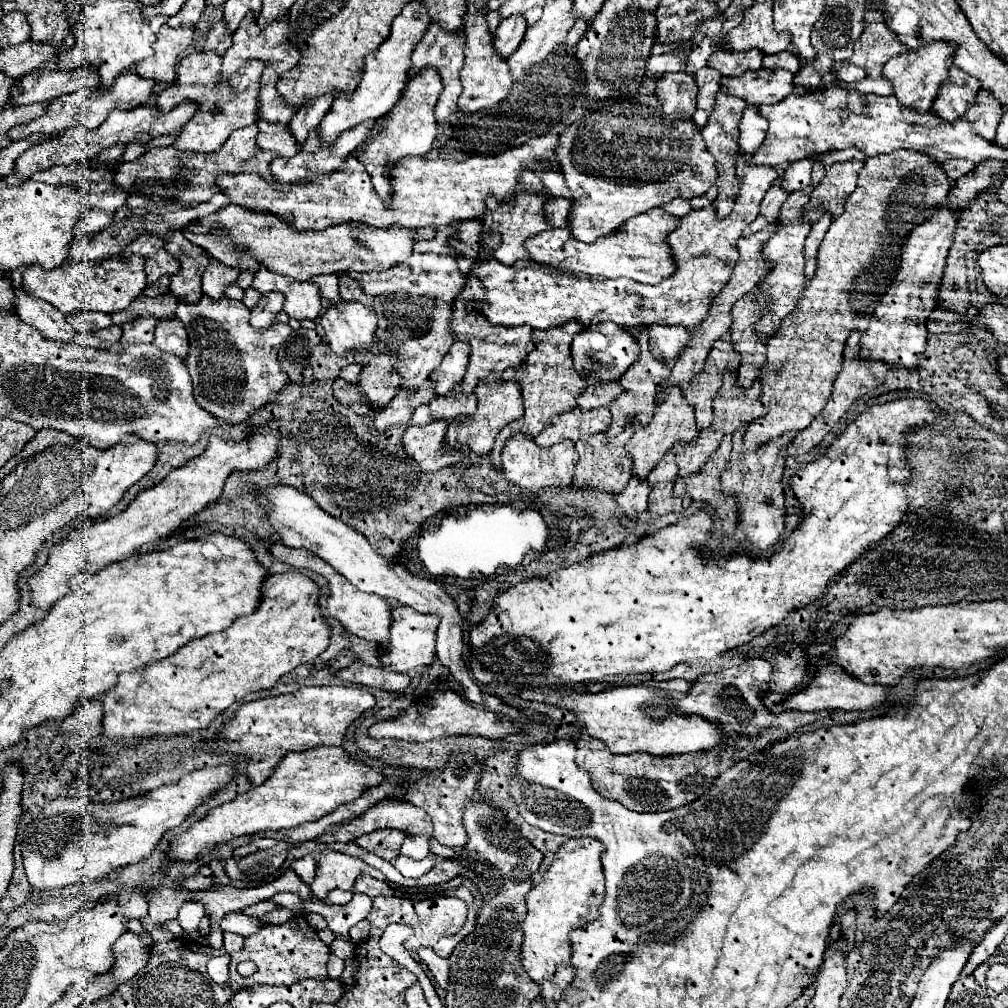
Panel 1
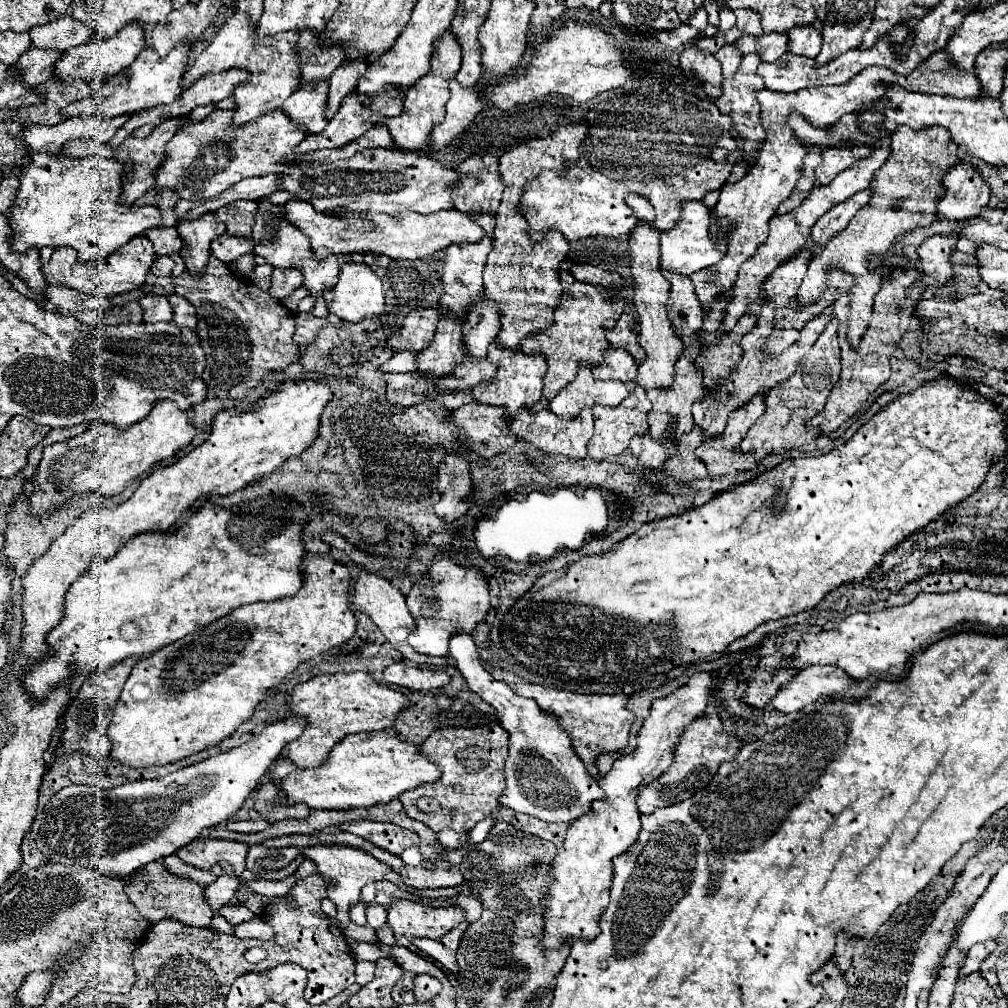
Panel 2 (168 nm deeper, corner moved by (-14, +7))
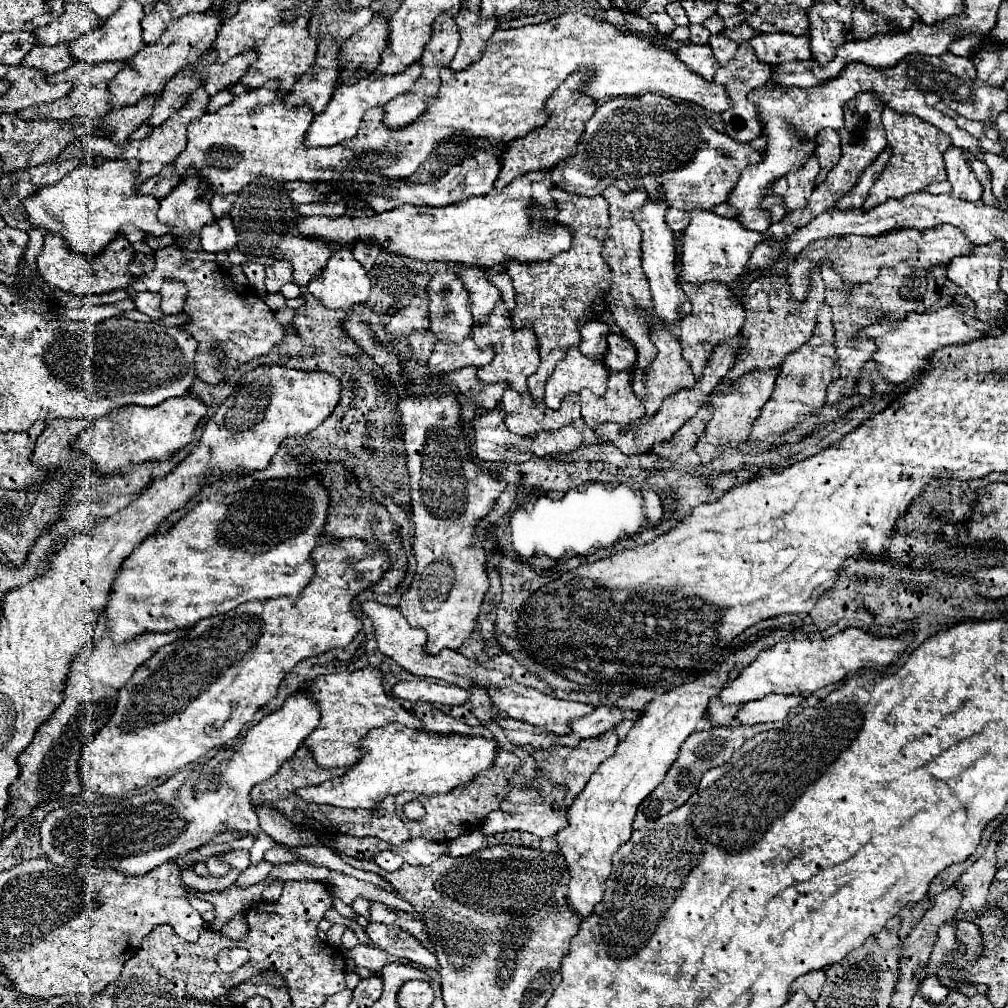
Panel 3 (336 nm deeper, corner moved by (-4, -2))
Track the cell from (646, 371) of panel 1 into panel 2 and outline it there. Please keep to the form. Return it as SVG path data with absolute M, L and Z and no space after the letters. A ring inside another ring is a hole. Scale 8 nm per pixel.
M630 195L626 199L628 205L636 211L638 219L642 219L642 225L634 229L630 237L630 267L632 267L632 277L634 277L634 305L638 311L638 323L640 323L640 343L646 351L646 359L638 365L638 375L636 375L636 385L642 385L646 391L648 389L664 389L672 385L674 379L674 365L678 357L684 353L682 339L672 331L672 325L666 317L666 301L668 301L668 291L670 291L670 281L662 275L660 269L660 245L658 245L658 231L652 229L650 221L654 221L654 207L638 197Z

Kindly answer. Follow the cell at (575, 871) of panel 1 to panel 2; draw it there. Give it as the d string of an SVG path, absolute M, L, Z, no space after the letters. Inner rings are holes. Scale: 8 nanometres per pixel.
M695 673L690 681L664 699L654 699L650 715L638 733L638 747L630 755L622 755L614 761L612 769L600 777L600 787L606 793L604 801L592 803L592 813L586 813L582 821L574 821L566 833L562 851L554 857L550 867L550 885L546 897L542 897L540 907L544 913L544 949L562 949L574 939L592 941L598 929L598 917L608 905L610 885L612 885L612 859L624 853L640 833L640 811L636 807L638 789L660 773L664 773L672 763L674 745L686 725L694 717L700 717L706 709L712 681L716 675Z

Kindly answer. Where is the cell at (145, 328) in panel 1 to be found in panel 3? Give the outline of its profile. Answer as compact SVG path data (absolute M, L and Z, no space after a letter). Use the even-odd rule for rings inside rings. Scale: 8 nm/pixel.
M140 292L136 298L134 298L134 306L136 310L144 312L146 316L150 318L162 318L162 310L160 310L160 294L156 292Z

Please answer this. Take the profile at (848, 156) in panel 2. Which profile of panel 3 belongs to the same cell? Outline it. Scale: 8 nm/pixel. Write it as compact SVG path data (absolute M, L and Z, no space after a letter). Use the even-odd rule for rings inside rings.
M822 130L818 136L816 136L816 158L820 162L820 172L816 176L816 184L820 184L828 170L832 166L836 166L836 162L840 160L840 138L838 138L838 132L836 130Z

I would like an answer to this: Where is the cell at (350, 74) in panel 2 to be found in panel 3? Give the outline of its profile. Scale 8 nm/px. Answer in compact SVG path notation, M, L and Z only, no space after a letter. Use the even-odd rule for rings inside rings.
M380 12L374 18L354 32L348 42L342 46L340 58L342 64L348 66L342 70L340 82L350 82L354 74L362 74L364 70L356 70L358 66L376 68L380 64L380 48L386 46L388 40L388 18Z

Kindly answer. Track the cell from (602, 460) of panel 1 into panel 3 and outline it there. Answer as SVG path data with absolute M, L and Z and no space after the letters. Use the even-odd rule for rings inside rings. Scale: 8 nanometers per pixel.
M612 372L608 376L608 388L604 396L582 390L580 400L582 418L588 422L588 426L616 422L624 430L628 430L632 422L644 418L644 406L630 386L630 372Z

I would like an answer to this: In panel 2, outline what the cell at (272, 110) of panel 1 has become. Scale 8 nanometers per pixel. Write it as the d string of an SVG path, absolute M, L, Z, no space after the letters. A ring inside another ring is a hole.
M302 31L298 37L298 45L306 45L296 49L300 61L300 85L318 85L320 79L330 79L332 71L342 63L342 53L338 49L318 49L314 45L316 33Z

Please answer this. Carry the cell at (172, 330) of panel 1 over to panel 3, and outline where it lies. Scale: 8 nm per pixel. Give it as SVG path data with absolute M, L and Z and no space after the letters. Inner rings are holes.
M166 280L162 290L162 312L164 314L176 314L182 312L184 300L186 300L186 286L180 280Z

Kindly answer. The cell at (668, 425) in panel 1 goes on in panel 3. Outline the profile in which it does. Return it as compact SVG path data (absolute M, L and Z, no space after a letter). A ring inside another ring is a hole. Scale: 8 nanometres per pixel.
M656 322L654 326L650 326L650 340L652 344L656 346L658 354L656 358L652 360L652 364L646 368L646 370L636 370L636 380L632 382L634 386L634 392L638 394L638 398L642 400L644 408L646 408L646 418L650 418L652 414L656 414L656 410L660 408L660 402L676 392L676 390L684 390L688 386L692 386L692 382L696 382L694 374L692 374L692 368L688 366L688 362L682 358L682 348L680 348L680 340L678 336L664 324Z

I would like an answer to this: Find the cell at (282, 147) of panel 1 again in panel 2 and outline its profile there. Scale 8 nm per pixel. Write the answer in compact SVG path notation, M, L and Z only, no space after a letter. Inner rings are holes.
M320 81L318 87L300 87L290 99L284 101L284 113L294 125L300 125L310 135L318 135L326 127L324 117L326 103L326 81Z

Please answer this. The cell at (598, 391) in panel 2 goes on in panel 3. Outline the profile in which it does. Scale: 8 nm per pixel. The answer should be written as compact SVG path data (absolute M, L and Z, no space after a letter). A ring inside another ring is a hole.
M578 346L568 348L566 358L560 360L546 382L544 402L550 410L560 408L562 398L582 388L592 390L594 394L604 394L608 380L608 370L602 362L584 356Z

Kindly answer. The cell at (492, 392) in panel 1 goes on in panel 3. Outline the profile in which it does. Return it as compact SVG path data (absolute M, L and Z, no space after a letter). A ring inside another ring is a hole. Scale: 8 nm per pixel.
M498 302L496 308L492 310L492 314L484 322L480 322L478 326L472 326L472 338L474 338L478 348L494 348L494 360L478 370L480 382L494 384L494 382L506 380L510 388L514 388L516 392L524 394L526 388L528 388L526 386L528 376L540 364L540 358L538 358L538 340L536 340L534 328L532 326L514 328L512 326L512 314L508 312L506 304Z

